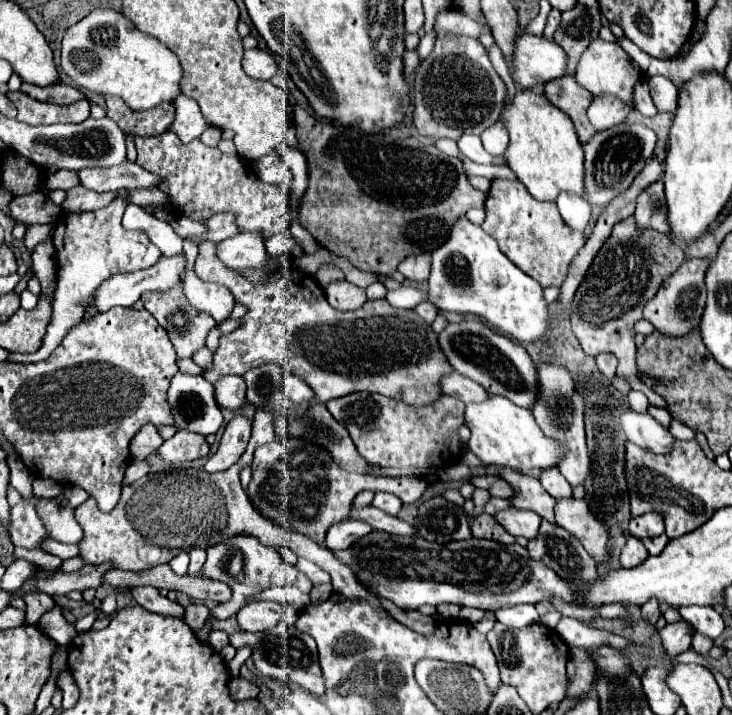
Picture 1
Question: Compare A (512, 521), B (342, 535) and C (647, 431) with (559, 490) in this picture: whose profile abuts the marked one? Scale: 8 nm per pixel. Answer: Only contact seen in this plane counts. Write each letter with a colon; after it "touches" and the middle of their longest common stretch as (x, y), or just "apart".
A: apart
B: apart
C: apart

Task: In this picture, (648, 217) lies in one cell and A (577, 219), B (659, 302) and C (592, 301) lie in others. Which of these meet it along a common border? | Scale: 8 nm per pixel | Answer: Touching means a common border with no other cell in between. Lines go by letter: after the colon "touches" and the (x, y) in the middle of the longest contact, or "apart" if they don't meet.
A: apart
B: apart
C: touches (648, 228)

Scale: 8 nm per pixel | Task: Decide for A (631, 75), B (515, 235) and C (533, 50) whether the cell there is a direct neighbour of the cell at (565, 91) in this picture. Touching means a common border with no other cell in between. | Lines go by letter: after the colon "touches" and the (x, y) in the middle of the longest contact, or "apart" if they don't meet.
A: touches (583, 86)
B: apart
C: touches (553, 78)

